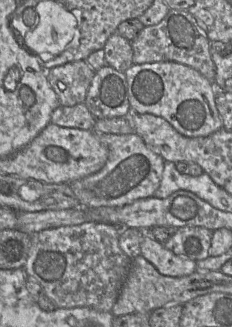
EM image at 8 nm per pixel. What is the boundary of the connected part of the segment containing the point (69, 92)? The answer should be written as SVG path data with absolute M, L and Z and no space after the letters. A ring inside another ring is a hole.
M86 60L73 61L47 70L47 79L60 104L71 107L85 102L95 72Z

